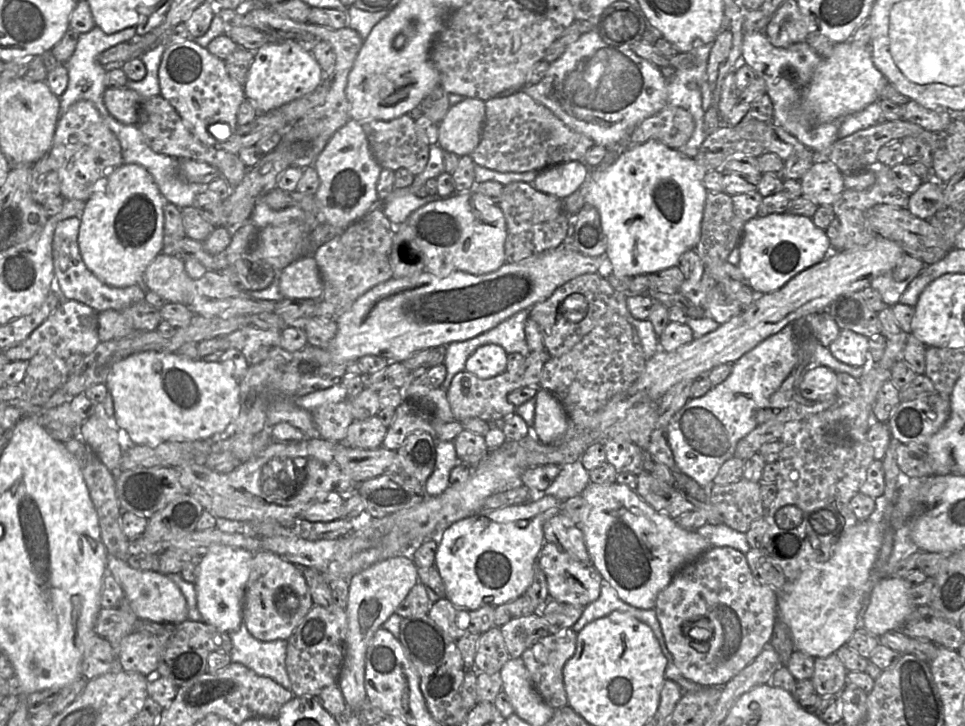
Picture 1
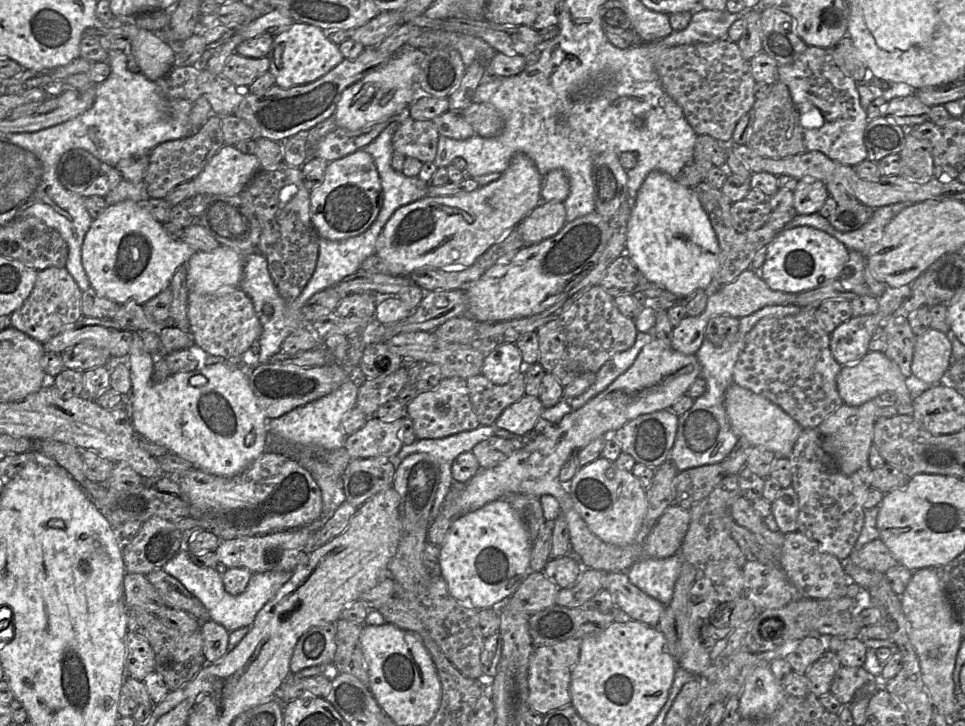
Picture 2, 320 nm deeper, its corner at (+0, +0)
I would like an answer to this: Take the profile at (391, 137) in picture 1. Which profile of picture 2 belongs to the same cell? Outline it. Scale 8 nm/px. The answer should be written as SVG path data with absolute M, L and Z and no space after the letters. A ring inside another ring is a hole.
M405 115L393 135L392 147L404 157L416 158L422 163L433 162L439 136L432 120L419 121Z

